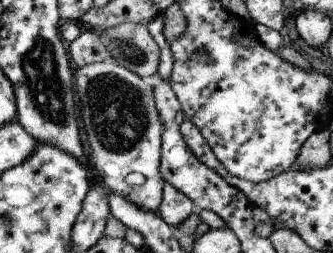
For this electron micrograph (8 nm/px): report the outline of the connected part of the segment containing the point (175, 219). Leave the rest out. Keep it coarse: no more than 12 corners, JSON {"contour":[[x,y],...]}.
{"contour":[[165,183],[157,214],[176,229],[195,210],[184,193]]}

